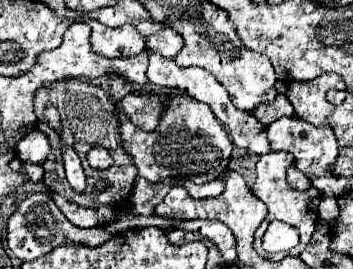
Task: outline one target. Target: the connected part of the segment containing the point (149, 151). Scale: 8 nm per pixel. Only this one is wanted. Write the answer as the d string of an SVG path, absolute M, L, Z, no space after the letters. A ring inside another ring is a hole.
M117 76L109 78L109 86L111 86L113 98L117 100L117 114L121 122L123 146L133 156L139 176L147 178L149 182L163 182L165 178L171 178L171 176L183 176L195 184L205 184L205 182L215 180L221 172L227 170L229 160L231 160L233 142L229 140L223 126L215 120L207 104L191 100L191 96L171 94L171 104L165 116L161 118L159 128L155 132L143 132L127 120L127 116L119 108L119 100L129 92L151 92L157 88L153 84L145 84L145 88L133 90L133 86L127 84L127 80L119 80Z

